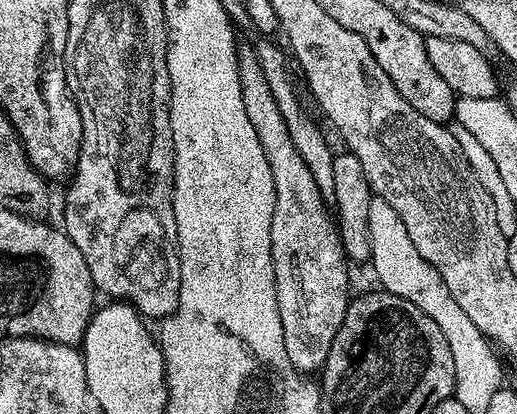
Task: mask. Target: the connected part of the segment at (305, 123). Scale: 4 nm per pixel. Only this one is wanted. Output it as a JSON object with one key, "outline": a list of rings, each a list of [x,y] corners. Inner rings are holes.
{"outline":[[[260,38],[254,47],[258,54],[258,62],[262,66],[262,74],[266,74],[266,82],[270,82],[270,94],[274,94],[274,102],[278,102],[278,110],[286,122],[286,130],[290,130],[290,142],[298,146],[298,154],[302,154],[302,162],[310,166],[310,174],[314,174],[314,182],[318,182],[318,190],[325,198],[334,197],[334,148],[328,145],[322,129],[316,120],[304,109],[300,96],[296,93],[296,84],[292,81],[292,72],[288,69],[289,57],[285,49],[275,44],[275,39]]]}

